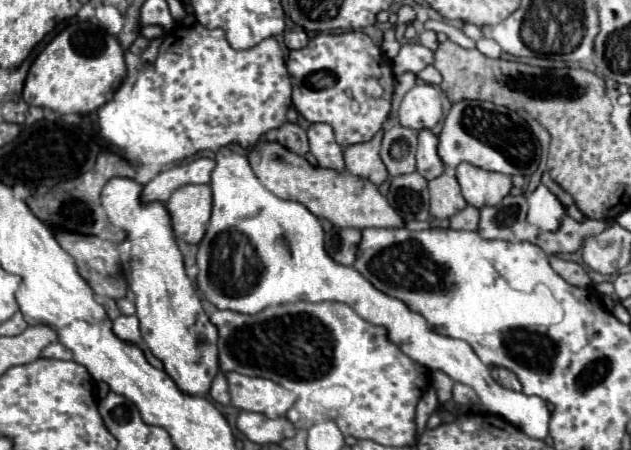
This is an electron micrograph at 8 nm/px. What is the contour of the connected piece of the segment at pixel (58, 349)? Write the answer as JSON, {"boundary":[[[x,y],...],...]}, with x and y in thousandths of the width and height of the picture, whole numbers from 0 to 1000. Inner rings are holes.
{"boundary":[[[81,762],[68,776],[65,793],[74,793],[74,798],[116,798],[116,784],[97,762]]]}

